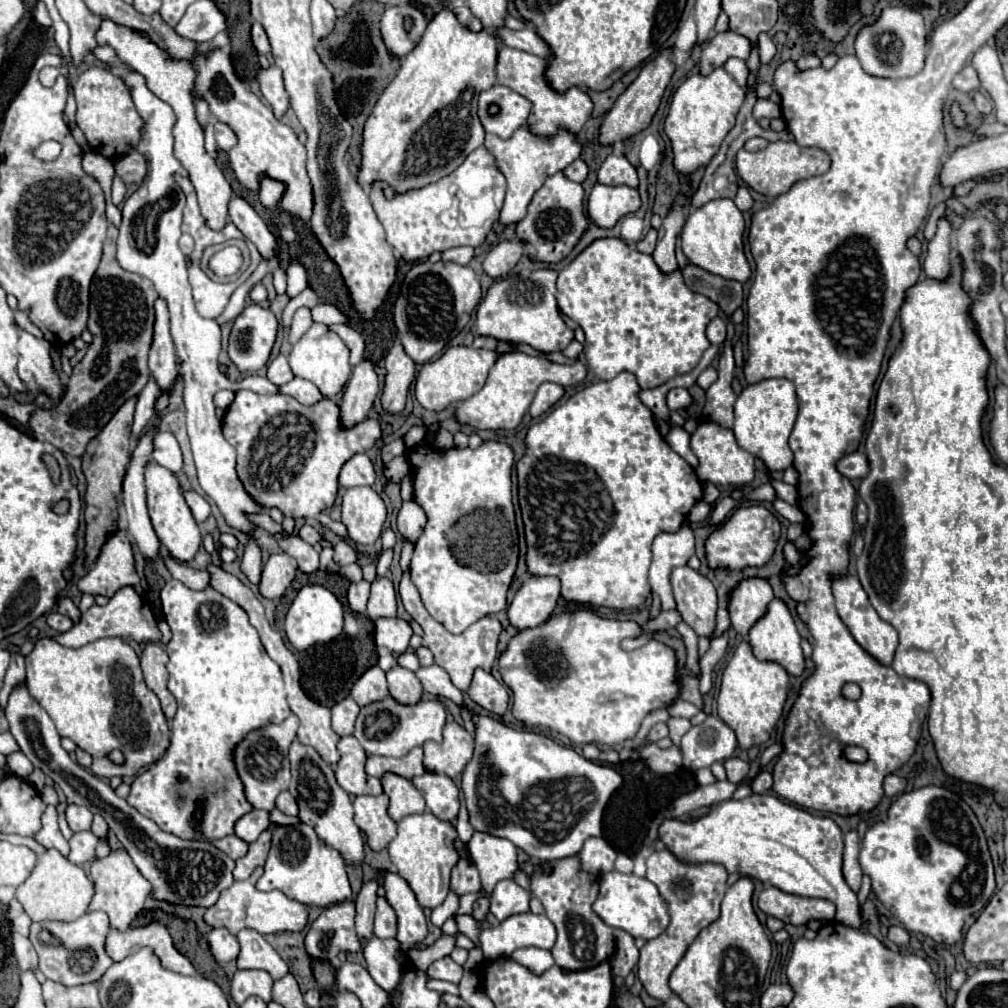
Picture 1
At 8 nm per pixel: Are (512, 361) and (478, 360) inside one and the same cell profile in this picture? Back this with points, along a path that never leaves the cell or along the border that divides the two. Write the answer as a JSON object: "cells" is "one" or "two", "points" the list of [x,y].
{"cells":"two","points":[[455,406],[463,402],[463,400],[467,400],[473,394],[477,394],[483,388],[487,381],[489,370],[495,365],[500,355]]}

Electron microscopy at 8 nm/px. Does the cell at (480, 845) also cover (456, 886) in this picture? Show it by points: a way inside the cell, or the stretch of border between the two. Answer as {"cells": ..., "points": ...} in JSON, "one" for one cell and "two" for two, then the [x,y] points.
{"cells":"two","points":[[460,897],[463,894],[475,893],[481,889],[479,871],[468,856]]}

